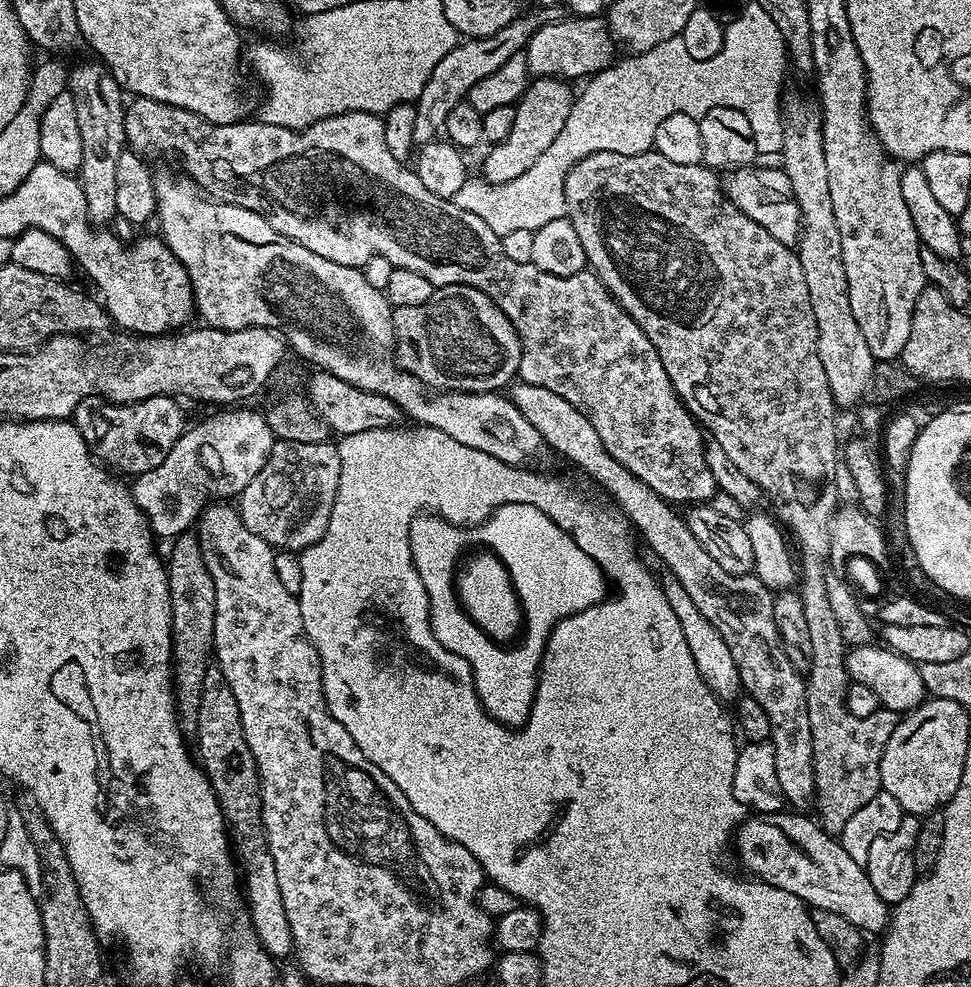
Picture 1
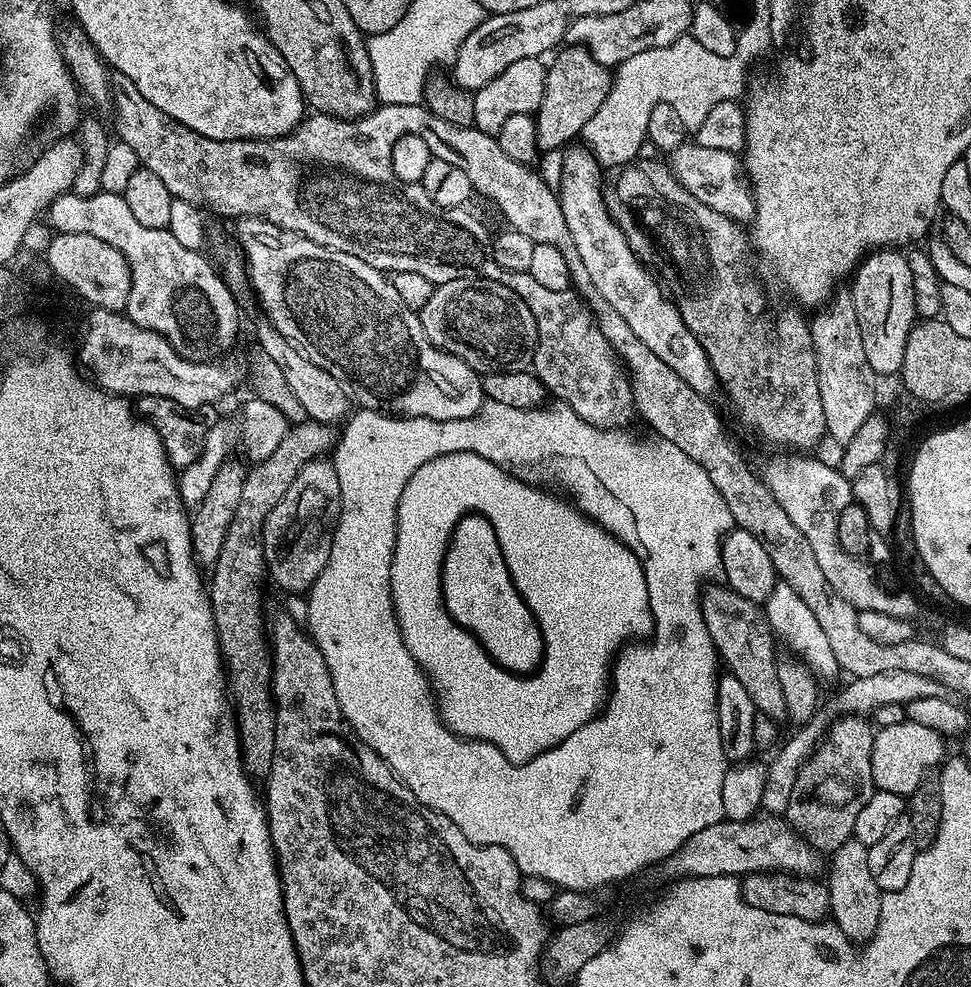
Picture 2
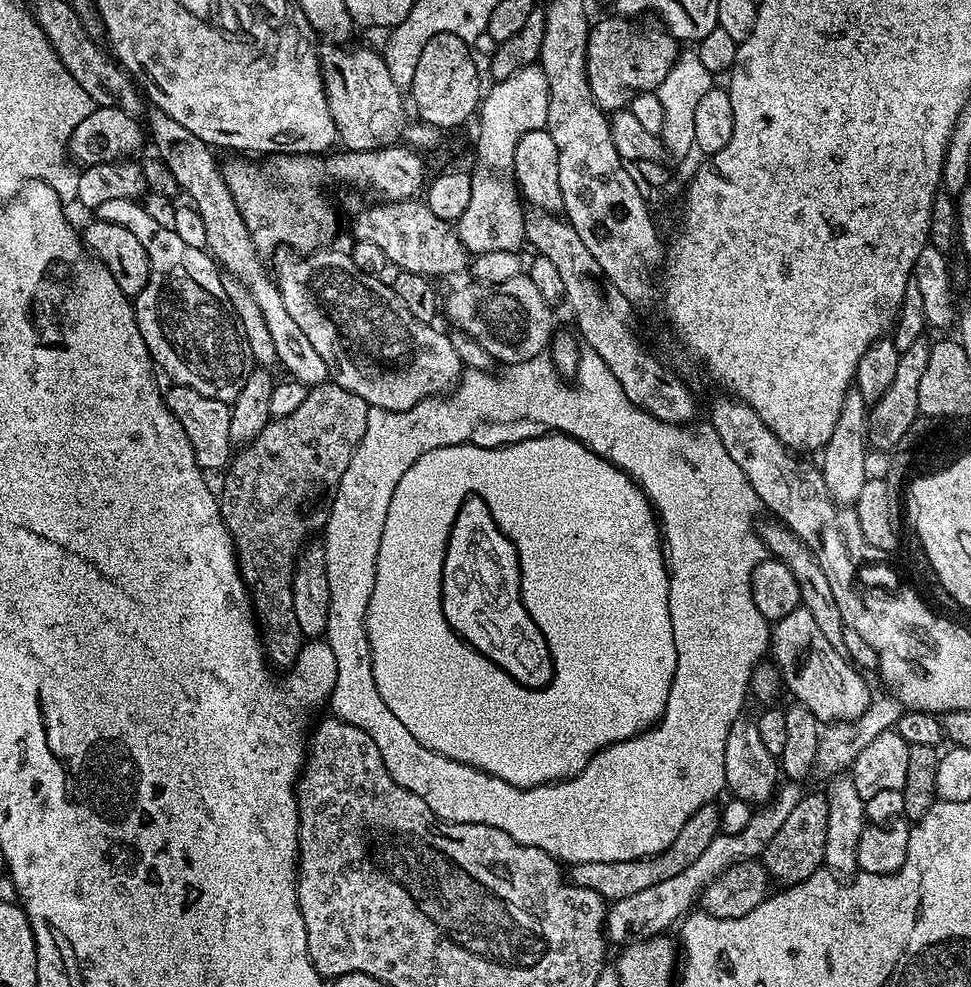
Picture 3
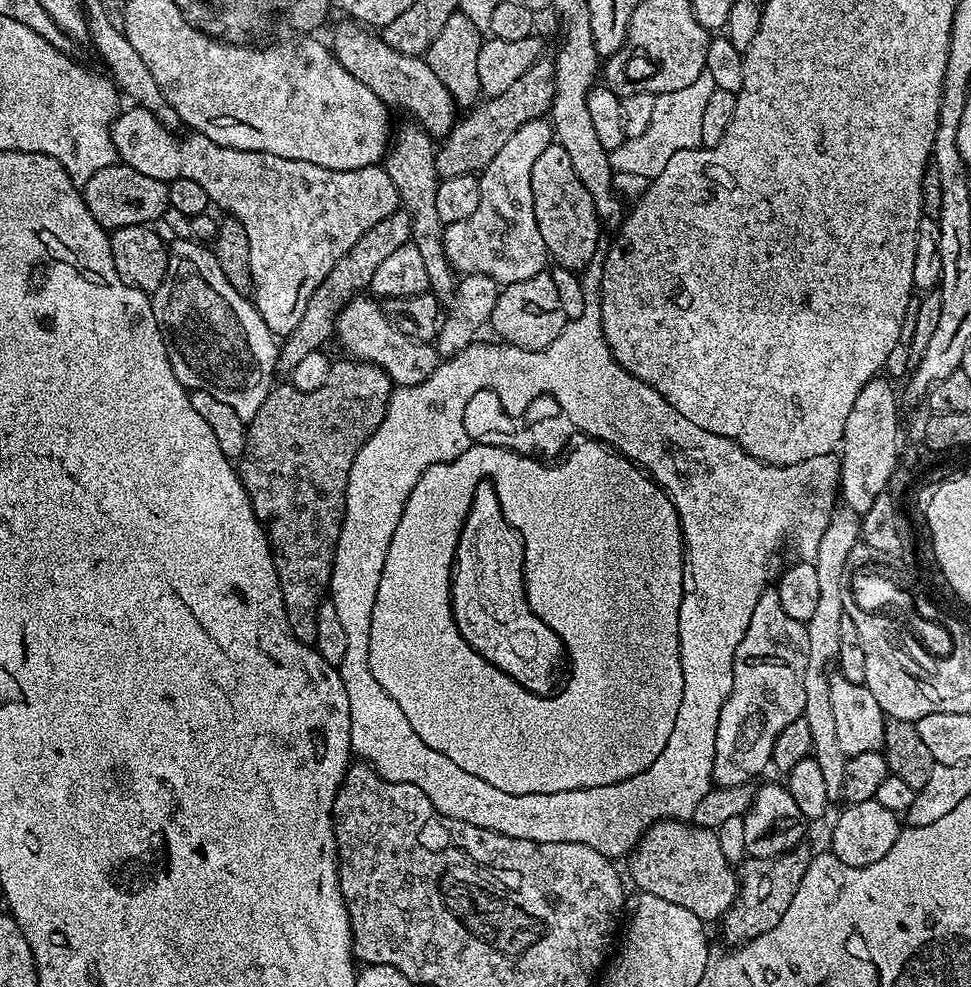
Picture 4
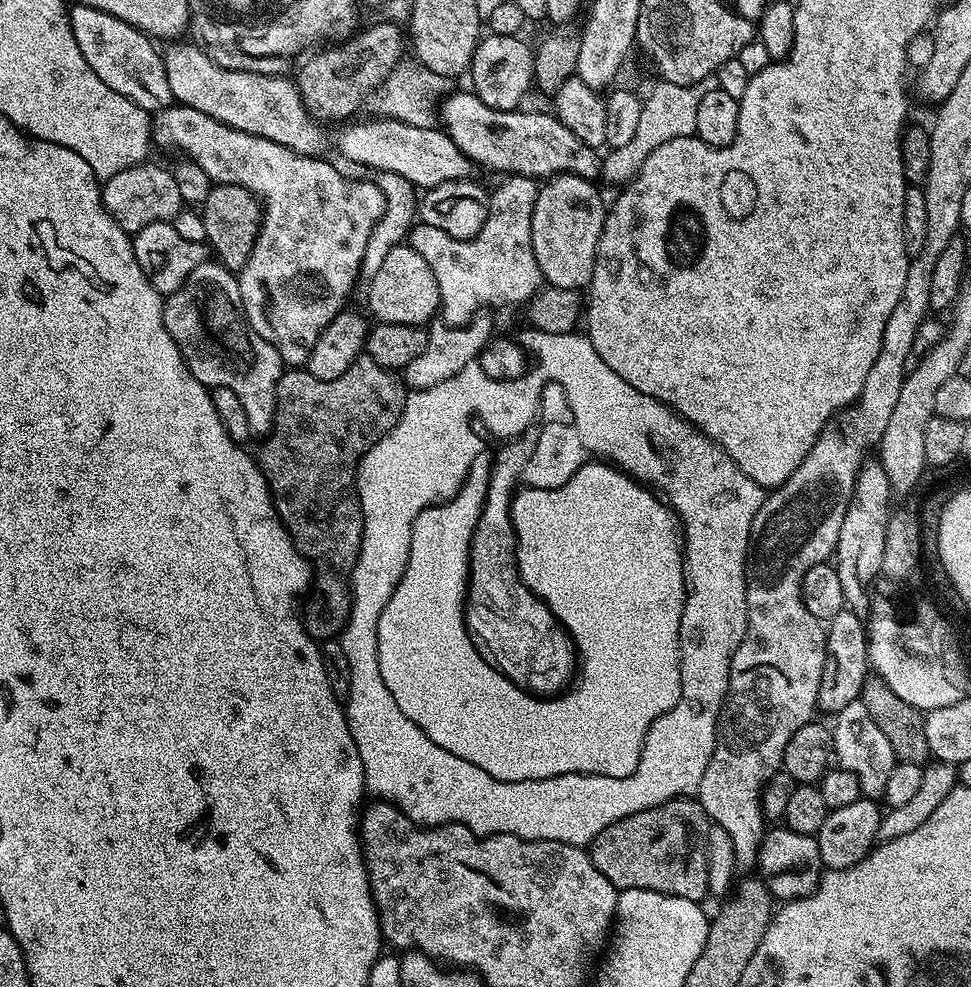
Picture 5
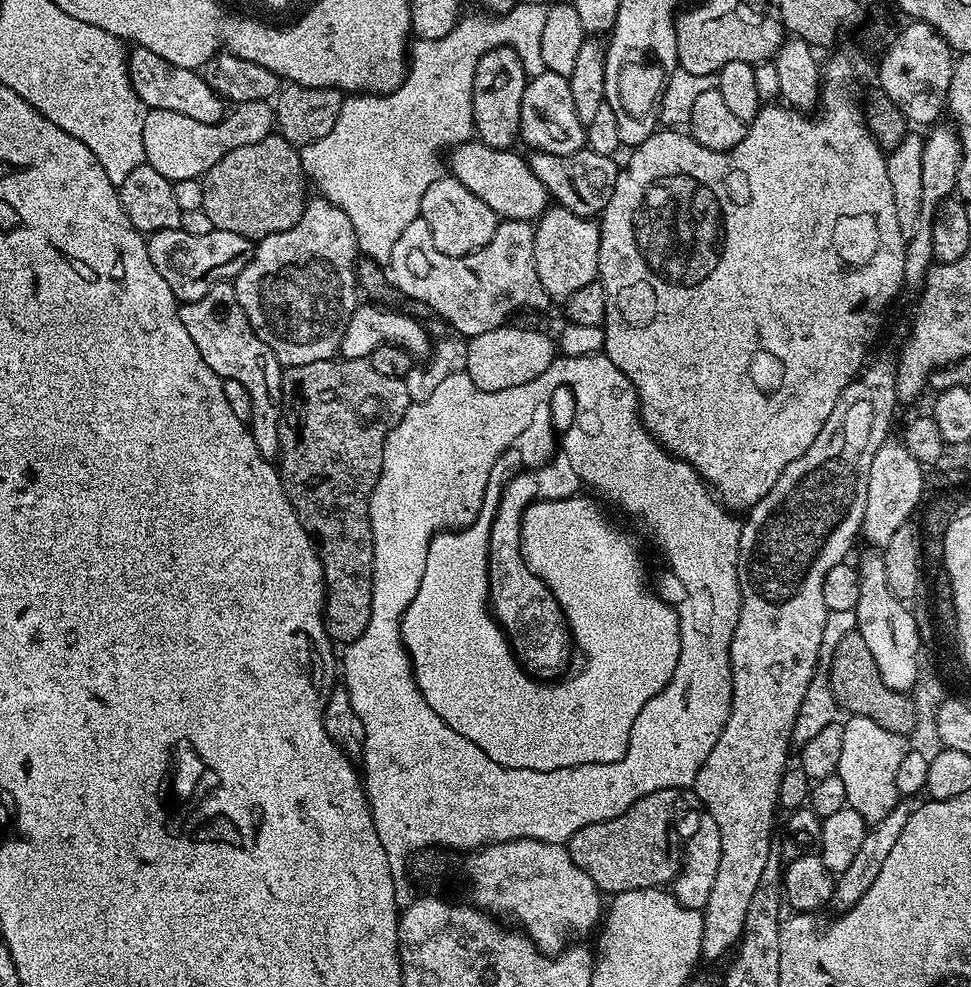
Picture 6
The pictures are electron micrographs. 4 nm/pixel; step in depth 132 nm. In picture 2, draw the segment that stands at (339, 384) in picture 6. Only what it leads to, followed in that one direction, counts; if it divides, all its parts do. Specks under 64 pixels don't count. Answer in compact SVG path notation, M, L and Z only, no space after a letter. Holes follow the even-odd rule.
M303 419L293 423L288 432L278 442L278 448L265 460L257 460L247 469L242 500L238 502L238 510L234 510L234 518L226 530L226 540L222 542L222 550L211 569L210 599L212 601L212 620L216 623L216 634L222 649L222 658L226 663L226 676L230 681L230 700L234 705L234 723L240 738L240 763L249 777L267 778L274 758L274 726L276 725L276 706L272 702L272 654L266 647L266 620L260 613L260 579L265 579L264 543L262 530L270 510L274 508L290 488L290 482L306 466L306 462L327 457L333 451L338 439L333 425L323 424L318 420Z

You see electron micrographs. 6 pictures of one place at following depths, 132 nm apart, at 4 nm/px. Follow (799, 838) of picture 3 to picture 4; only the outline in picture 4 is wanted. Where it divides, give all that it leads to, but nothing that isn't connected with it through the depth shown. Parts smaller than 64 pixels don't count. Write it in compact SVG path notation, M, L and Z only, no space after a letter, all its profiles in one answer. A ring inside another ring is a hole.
M797 846L791 852L784 852L780 856L749 856L739 865L740 889L730 910L722 917L724 936L732 943L729 945L746 944L766 934L766 930L774 930L774 926L782 922L782 914L790 910L790 902L794 902L794 894L798 886L802 886L809 859L810 852L807 852L804 846Z

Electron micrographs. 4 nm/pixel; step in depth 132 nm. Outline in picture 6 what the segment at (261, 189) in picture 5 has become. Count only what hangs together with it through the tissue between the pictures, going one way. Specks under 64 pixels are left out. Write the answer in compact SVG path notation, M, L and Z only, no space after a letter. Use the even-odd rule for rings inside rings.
M323 198L315 199L305 203L302 218L298 218L290 230L270 234L255 245L252 260L234 281L238 306L246 310L254 334L270 346L281 365L289 368L333 359L339 353L342 334L346 334L346 322L350 322L350 314L358 306L358 249L354 226L350 226L350 218L346 218L338 206Z

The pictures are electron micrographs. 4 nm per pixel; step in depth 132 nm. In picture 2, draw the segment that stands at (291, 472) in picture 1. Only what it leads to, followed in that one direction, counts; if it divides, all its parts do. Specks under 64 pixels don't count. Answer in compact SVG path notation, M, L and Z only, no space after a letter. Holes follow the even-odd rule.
M321 458L306 462L302 470L290 482L290 488L286 494L270 510L270 514L264 523L262 530L262 542L264 543L264 562L267 575L272 576L272 580L281 588L281 593L307 593L312 587L313 582L322 574L326 566L326 558L330 558L330 546L336 533L335 527L330 526L333 523L333 513L328 513L328 500L332 502L339 501L340 487L338 486L338 474L336 473L335 463L331 459Z

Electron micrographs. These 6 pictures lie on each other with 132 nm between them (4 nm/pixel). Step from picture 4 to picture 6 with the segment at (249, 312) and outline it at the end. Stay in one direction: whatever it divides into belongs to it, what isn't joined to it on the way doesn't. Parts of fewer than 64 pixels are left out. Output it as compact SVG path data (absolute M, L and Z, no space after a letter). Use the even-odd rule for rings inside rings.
M231 283L219 284L202 294L202 298L181 303L180 317L182 326L186 326L186 334L194 338L194 346L198 346L198 354L202 354L206 366L210 366L221 380L242 382L242 386L250 390L250 427L254 446L258 446L262 458L275 461L280 455L280 409L284 407L280 381L282 365L270 346L254 334L246 310L238 306L235 287Z

